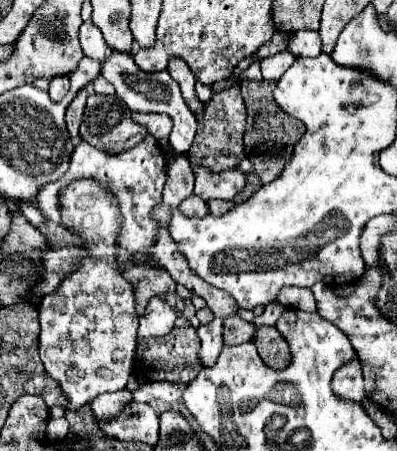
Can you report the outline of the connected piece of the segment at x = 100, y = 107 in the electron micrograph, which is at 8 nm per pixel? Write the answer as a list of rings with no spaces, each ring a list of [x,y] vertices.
[[[91,94],[87,98],[87,106],[81,122],[81,138],[93,144],[95,148],[101,148],[103,152],[125,152],[135,144],[139,144],[145,136],[145,130],[141,130],[141,126],[135,124],[129,114],[131,114],[129,108],[125,108],[125,104],[117,100],[117,96]]]

